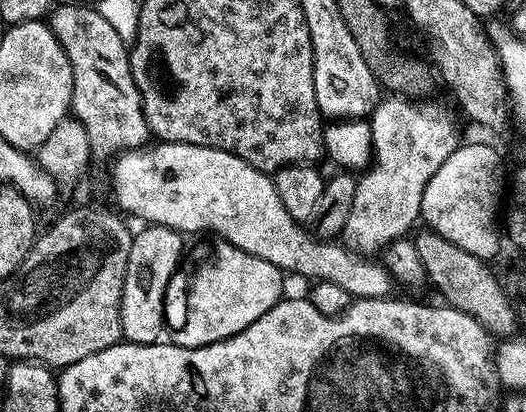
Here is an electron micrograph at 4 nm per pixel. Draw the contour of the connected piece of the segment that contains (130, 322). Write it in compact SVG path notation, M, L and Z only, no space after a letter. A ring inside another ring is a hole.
M146 225L145 230L133 234L131 256L127 256L127 276L123 284L123 300L121 301L121 333L124 341L151 344L162 337L161 325L165 322L165 293L169 290L169 281L181 262L182 235L166 226Z

